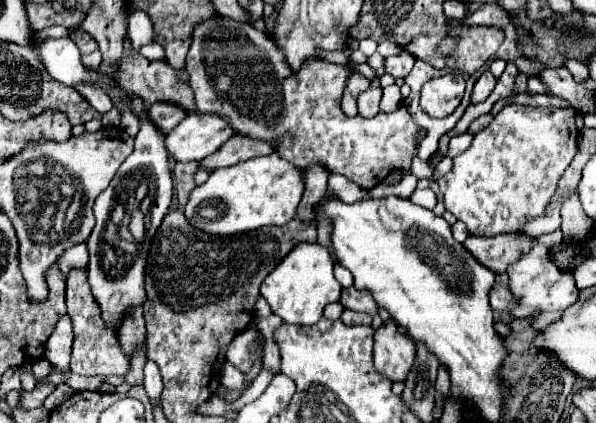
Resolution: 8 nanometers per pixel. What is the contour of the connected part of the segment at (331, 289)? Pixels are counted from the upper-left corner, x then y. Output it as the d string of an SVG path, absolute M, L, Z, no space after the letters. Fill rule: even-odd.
M304 243L292 253L262 281L260 293L268 301L274 315L278 315L284 323L294 325L314 325L328 303L336 303L340 299L340 283L332 273L332 255L326 247L318 243Z

